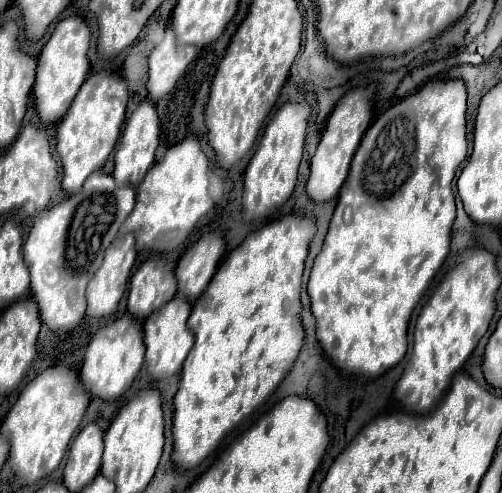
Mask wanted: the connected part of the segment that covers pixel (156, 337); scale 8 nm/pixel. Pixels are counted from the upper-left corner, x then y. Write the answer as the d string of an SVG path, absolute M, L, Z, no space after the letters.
M174 296L166 306L150 314L144 320L144 344L146 344L146 368L152 378L170 378L182 368L186 354L194 344L194 334L188 330L186 322L190 316L190 302L184 296Z

